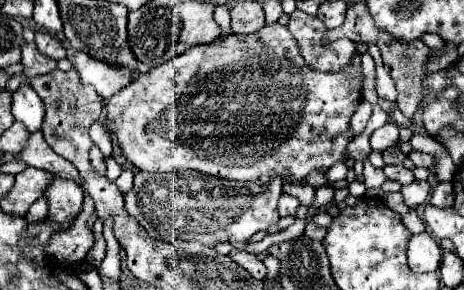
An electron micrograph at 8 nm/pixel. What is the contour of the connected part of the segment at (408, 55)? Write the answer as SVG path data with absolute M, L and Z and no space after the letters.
M379 31L375 43L381 49L385 69L391 71L395 81L397 107L407 119L411 119L425 93L421 81L425 77L423 65L427 63L429 47L421 39L413 39L413 43L399 43L399 39L393 39L383 31Z

